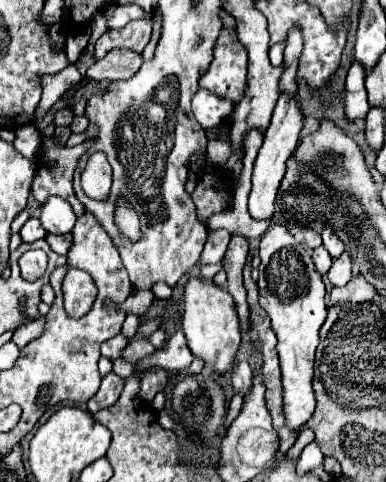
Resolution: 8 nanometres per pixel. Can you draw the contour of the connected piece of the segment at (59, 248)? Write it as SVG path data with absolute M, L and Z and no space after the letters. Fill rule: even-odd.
M47 234L45 240L49 242L49 246L51 246L53 252L57 252L57 254L67 254L73 236L71 236L71 234Z

